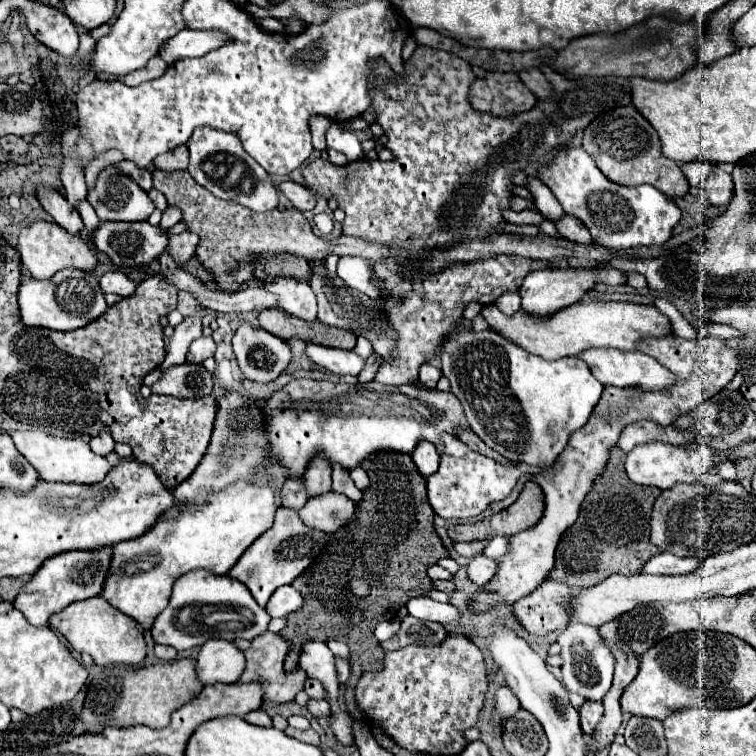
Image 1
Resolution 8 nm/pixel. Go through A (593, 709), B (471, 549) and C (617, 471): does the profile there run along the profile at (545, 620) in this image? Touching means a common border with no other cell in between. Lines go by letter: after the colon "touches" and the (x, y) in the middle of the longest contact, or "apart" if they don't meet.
A: apart
B: apart
C: touches (562, 582)

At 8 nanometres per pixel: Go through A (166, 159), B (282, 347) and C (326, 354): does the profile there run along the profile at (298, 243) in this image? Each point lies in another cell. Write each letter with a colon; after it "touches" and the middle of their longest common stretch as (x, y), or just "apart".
A: touches (170, 170)
B: apart
C: apart

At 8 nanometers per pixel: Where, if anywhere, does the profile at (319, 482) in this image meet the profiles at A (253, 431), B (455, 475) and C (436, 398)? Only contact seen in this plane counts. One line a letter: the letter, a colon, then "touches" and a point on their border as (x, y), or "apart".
A: apart
B: apart
C: touches (314, 458)

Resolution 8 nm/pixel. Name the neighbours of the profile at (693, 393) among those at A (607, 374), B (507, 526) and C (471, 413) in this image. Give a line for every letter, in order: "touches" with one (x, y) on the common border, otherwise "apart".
A: touches (650, 391)
B: touches (542, 512)
C: touches (578, 428)

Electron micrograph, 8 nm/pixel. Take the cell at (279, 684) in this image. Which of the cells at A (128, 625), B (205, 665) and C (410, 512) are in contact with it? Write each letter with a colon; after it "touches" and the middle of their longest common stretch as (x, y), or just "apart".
A: apart
B: touches (243, 667)
C: touches (286, 654)

